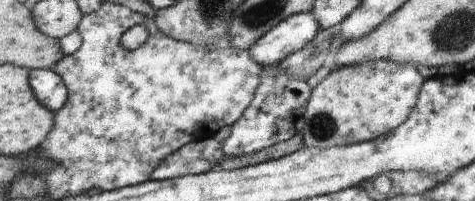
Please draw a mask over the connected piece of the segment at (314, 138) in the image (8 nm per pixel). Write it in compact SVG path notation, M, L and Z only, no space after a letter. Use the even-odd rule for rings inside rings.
M373 59L367 63L355 64L352 66L345 66L340 68L334 68L325 79L323 79L313 90L311 90L307 105L304 109L304 126L301 129L302 132L302 143L305 148L330 148L333 146L348 146L351 144L358 144L361 142L368 142L372 139L378 138L379 136L385 135L395 128L398 128L402 123L407 121L409 114L418 100L418 93L422 83L424 82L424 77L418 72L417 65L409 63L398 64L386 59Z

